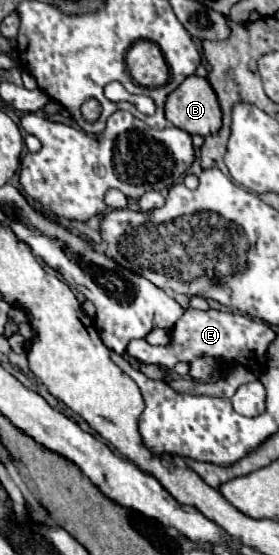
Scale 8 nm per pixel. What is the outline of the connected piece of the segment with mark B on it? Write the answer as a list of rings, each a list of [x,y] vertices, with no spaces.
[[[191,75],[165,103],[167,119],[191,135],[215,135],[223,125],[221,105],[207,79]]]

